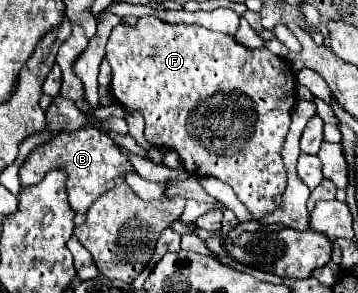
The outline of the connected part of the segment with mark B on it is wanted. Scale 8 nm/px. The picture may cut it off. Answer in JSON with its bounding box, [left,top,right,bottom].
[19,128,127,214]

